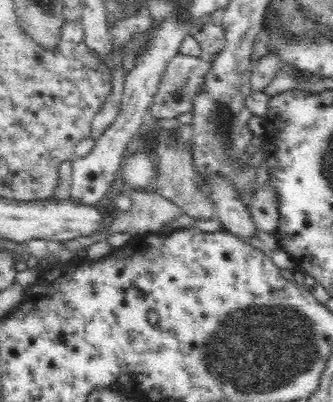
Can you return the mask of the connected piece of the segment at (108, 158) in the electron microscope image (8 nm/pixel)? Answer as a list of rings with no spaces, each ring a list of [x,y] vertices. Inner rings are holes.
[[[171,19],[163,23],[163,27],[156,33],[157,41],[153,41],[151,49],[137,61],[137,64],[123,75],[122,104],[115,122],[105,131],[103,137],[96,141],[88,155],[82,158],[74,157],[72,163],[72,182],[70,183],[70,196],[67,202],[75,205],[97,206],[98,201],[105,196],[115,175],[120,171],[124,159],[127,143],[133,135],[139,133],[143,123],[143,116],[150,111],[152,99],[159,89],[159,84],[166,67],[178,55],[183,35],[189,28],[188,23],[178,23]]]

